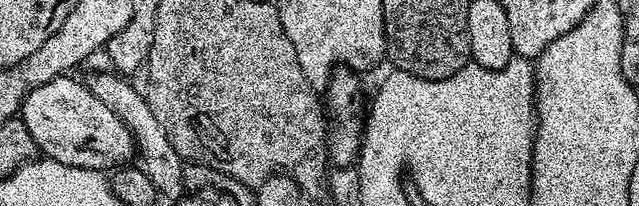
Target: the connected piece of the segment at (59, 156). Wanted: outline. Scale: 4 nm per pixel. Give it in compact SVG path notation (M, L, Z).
M73 76L56 78L31 91L19 117L38 151L59 164L109 172L134 157L133 134L128 125L93 95L84 81L76 82Z

